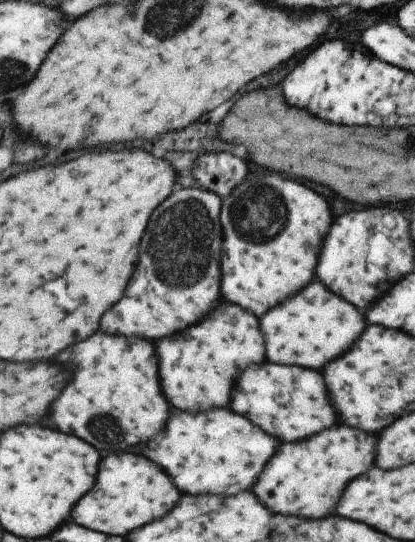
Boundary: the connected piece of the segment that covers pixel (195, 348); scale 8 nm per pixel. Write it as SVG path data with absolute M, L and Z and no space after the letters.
M219 305L213 309L207 319L201 323L187 327L185 331L171 335L169 339L159 339L155 343L155 357L157 367L159 367L159 379L161 379L161 389L173 407L189 413L203 413L213 407L229 407L229 391L233 381L243 373L245 367L249 365L259 365L263 363L263 335L259 331L259 324L256 317L249 315L247 311L239 309L237 305Z

